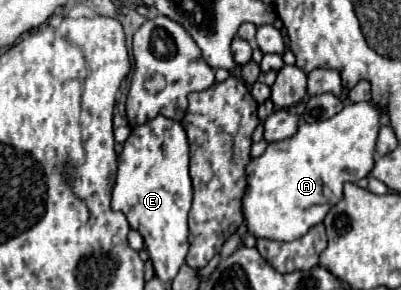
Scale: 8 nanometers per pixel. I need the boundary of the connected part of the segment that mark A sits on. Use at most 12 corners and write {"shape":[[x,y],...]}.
{"shape":[[380,112],[302,122],[246,166],[248,234],[296,240],[368,176]]}

